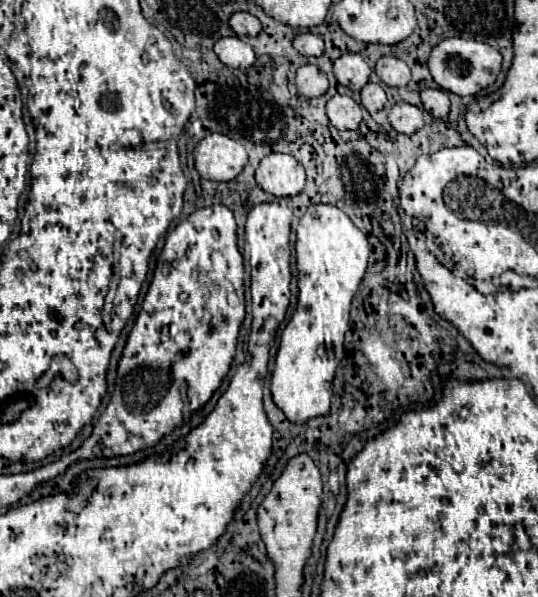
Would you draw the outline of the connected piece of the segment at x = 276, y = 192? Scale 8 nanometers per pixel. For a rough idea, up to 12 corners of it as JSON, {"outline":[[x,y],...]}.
{"outline":[[269,154],[255,172],[273,196],[297,196],[305,168],[291,154]]}

